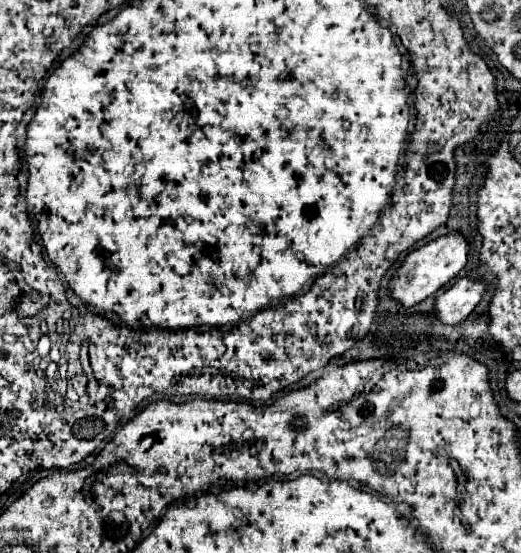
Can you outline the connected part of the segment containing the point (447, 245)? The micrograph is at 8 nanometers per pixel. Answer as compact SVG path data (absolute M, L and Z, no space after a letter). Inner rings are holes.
M451 230L449 234L439 236L427 244L411 250L407 254L405 262L401 264L399 272L391 280L389 296L395 298L397 302L401 302L403 306L419 304L421 300L435 294L441 286L445 286L449 280L453 280L463 270L463 266L467 264L467 252L469 252L469 244L459 230Z

